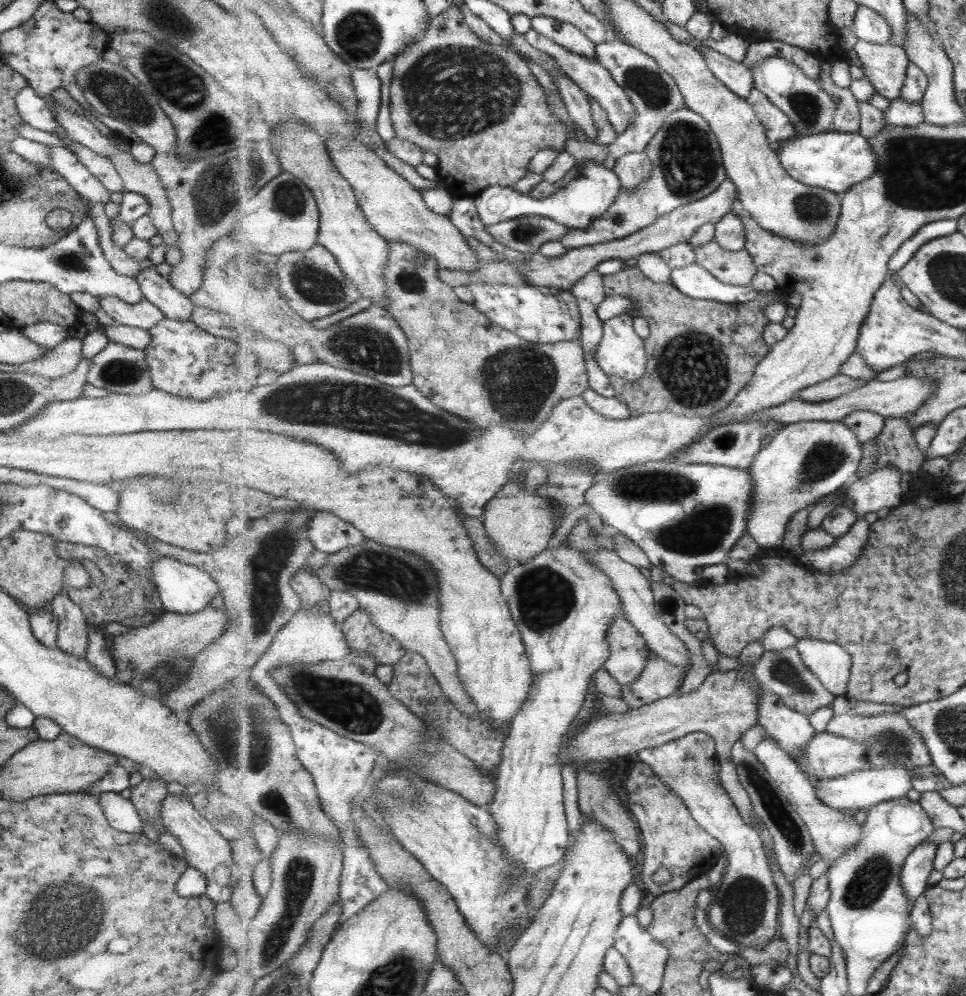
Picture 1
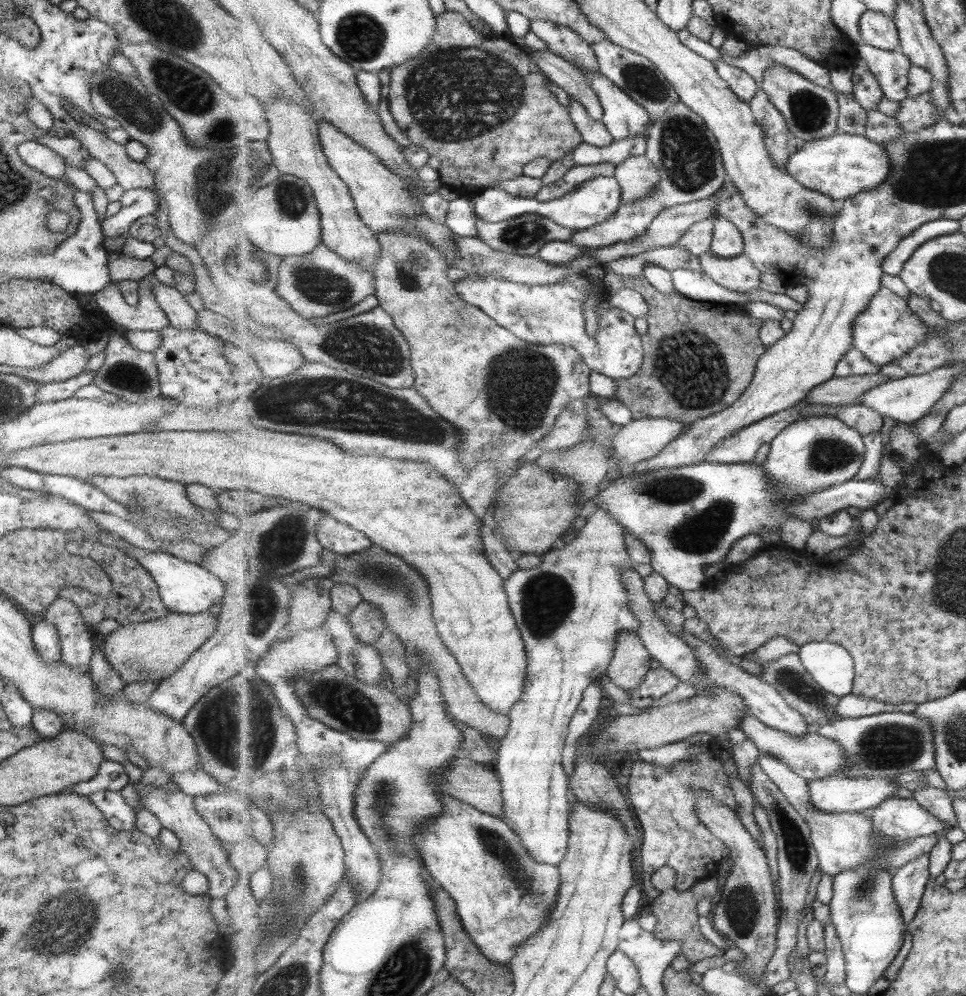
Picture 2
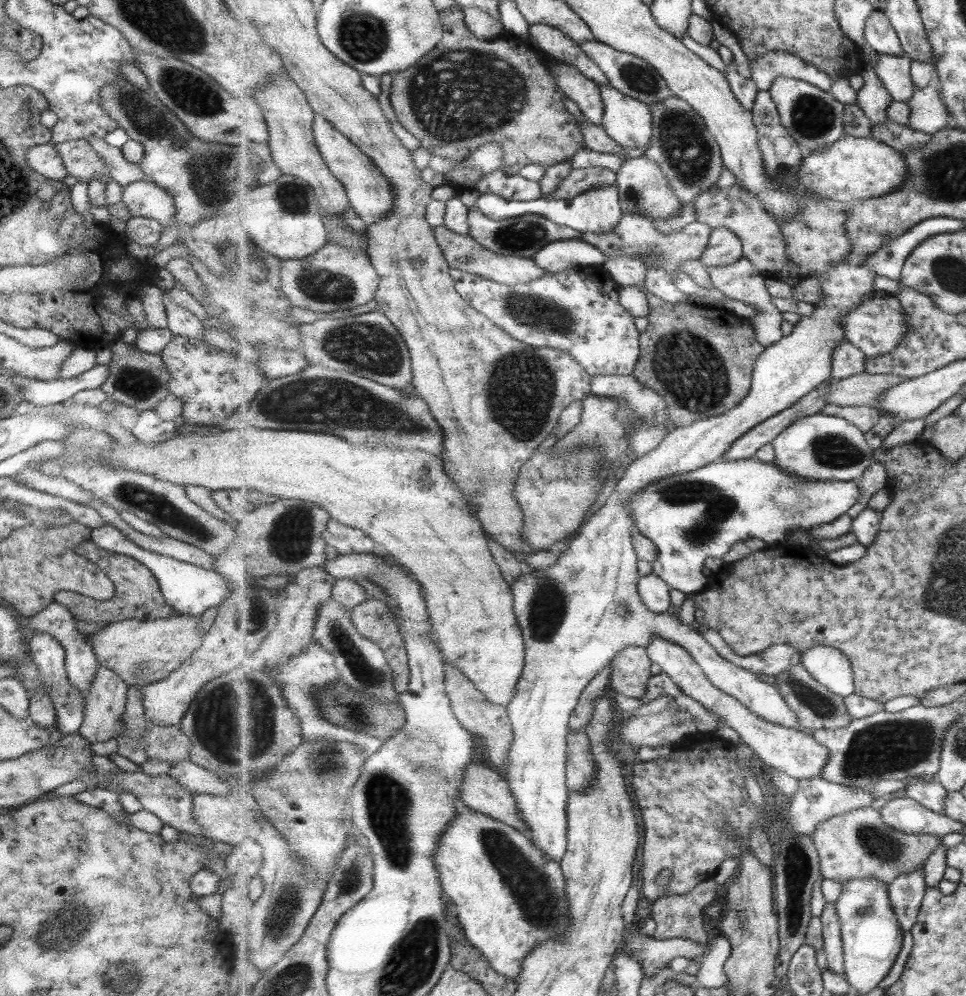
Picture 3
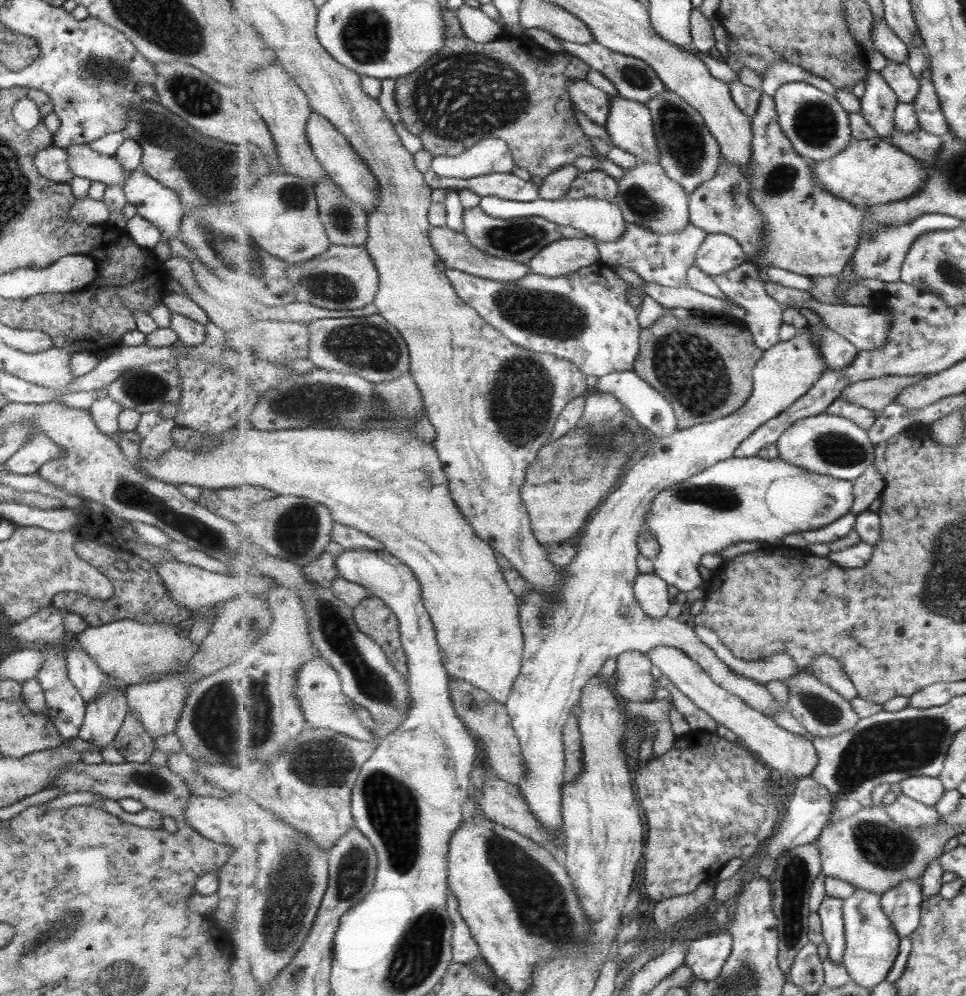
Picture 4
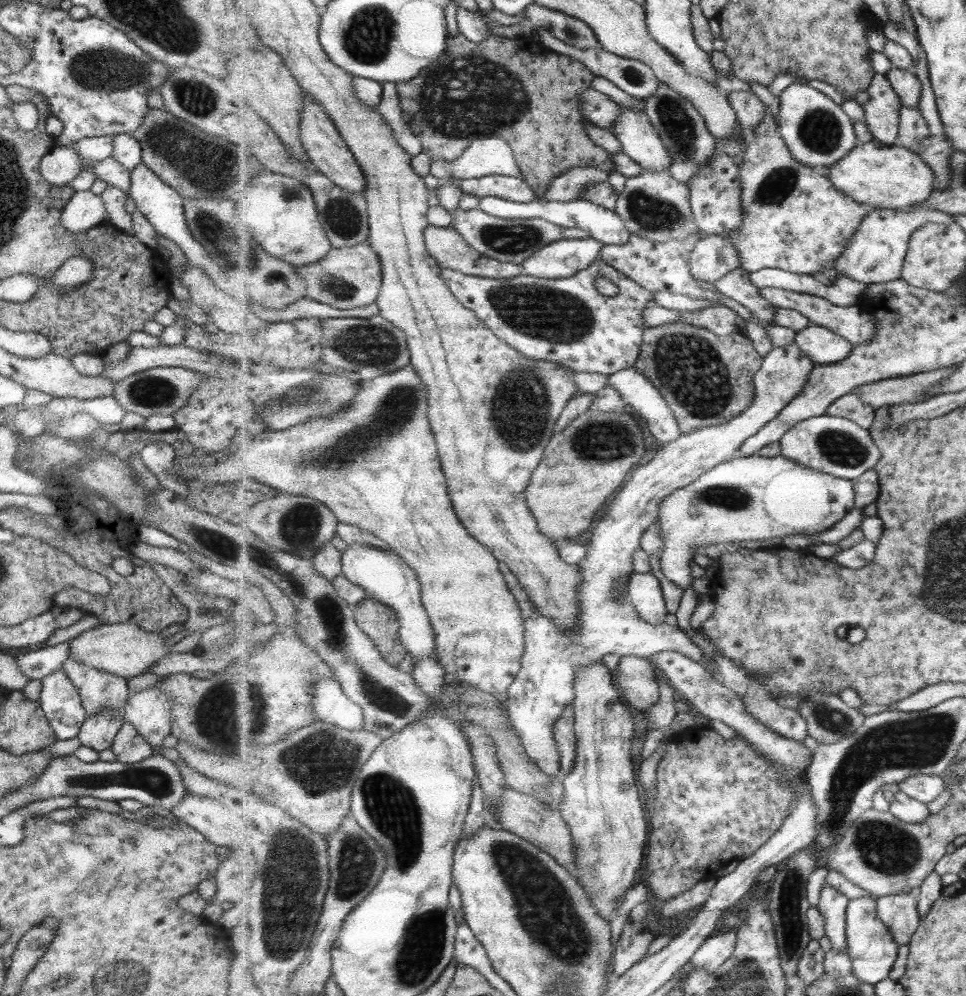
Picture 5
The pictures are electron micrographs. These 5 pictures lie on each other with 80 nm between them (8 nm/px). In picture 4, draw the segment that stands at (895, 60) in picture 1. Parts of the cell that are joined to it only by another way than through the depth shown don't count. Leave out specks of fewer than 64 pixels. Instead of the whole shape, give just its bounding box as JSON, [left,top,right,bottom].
[880,60,920,103]

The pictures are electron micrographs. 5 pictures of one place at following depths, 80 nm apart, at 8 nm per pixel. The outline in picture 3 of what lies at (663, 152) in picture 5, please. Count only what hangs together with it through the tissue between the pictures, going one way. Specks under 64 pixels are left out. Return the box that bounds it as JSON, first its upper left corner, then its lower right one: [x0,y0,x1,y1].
[599,84,653,151]

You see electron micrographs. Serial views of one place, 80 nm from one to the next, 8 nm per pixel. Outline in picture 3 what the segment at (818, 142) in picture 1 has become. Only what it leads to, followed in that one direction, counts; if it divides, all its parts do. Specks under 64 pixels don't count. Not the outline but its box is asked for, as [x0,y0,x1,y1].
[800,134,910,207]

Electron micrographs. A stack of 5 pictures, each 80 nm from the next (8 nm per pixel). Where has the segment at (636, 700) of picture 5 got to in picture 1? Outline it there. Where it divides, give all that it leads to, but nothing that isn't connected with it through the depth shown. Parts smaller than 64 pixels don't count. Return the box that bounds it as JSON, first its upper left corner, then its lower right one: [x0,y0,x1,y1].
[604,616,649,685]

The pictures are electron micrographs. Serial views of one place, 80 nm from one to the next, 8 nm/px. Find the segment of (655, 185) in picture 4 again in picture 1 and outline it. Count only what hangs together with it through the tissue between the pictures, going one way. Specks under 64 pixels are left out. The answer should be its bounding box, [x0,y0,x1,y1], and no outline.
[613,152,654,190]

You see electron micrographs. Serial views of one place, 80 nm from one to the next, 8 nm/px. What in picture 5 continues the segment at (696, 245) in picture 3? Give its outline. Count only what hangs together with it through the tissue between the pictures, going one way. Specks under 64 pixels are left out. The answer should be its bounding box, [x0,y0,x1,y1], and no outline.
[600,231,721,305]

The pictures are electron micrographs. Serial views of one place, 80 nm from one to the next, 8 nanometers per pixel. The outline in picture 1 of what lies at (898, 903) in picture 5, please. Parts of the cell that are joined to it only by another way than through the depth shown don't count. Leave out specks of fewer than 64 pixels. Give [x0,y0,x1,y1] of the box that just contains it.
[901,838,939,907]

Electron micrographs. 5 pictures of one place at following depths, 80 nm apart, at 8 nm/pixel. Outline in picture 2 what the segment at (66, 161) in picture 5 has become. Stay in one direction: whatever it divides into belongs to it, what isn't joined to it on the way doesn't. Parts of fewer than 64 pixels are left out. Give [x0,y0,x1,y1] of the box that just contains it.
[16,140,66,179]

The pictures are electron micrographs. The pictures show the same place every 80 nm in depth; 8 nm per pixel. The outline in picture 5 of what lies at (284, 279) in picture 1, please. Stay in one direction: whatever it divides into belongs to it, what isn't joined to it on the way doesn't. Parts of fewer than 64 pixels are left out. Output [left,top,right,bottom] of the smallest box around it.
[297,240,384,309]

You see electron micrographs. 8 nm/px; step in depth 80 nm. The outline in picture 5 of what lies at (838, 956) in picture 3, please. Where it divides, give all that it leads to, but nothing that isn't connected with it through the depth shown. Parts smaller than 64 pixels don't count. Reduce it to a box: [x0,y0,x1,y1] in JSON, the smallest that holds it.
[818,884,850,952]

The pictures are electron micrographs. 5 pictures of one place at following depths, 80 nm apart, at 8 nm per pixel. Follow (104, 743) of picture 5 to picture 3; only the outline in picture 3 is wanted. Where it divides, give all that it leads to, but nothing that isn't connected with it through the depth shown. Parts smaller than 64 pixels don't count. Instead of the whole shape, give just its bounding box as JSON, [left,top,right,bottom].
[78,665,128,742]

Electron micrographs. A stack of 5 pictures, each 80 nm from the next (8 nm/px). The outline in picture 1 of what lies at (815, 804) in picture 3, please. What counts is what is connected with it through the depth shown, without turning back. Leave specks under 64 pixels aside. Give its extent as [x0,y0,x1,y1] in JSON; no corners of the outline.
[816,764,913,810]

